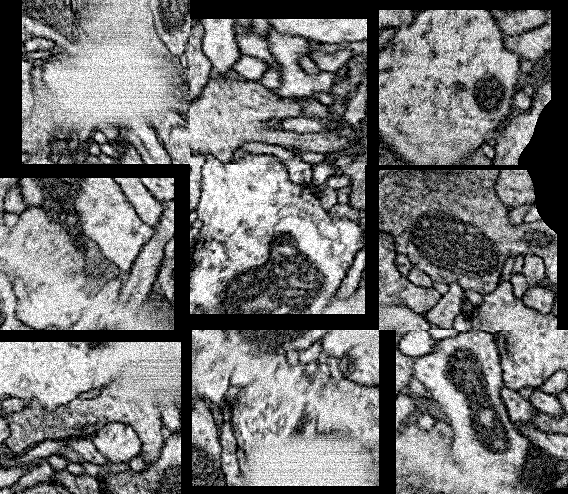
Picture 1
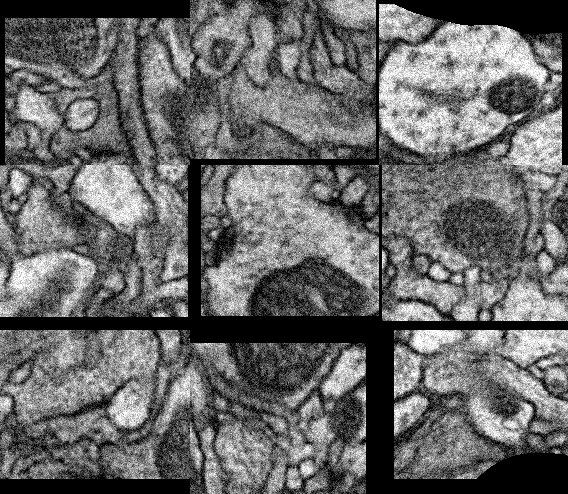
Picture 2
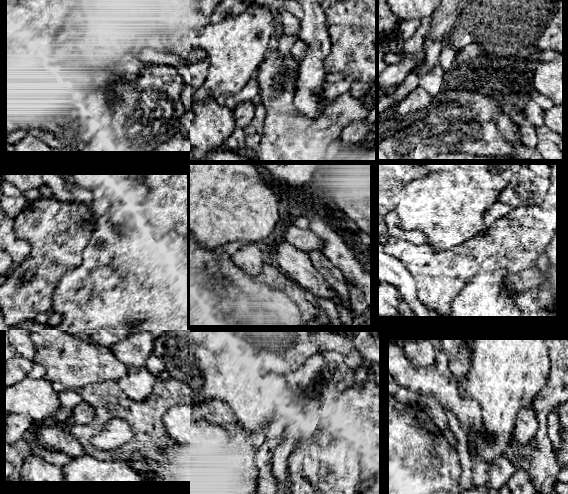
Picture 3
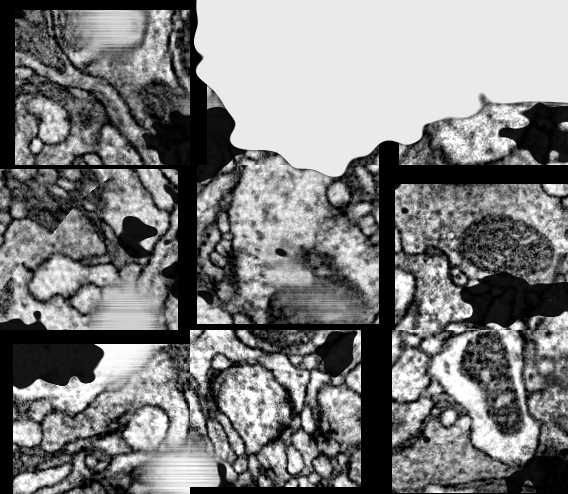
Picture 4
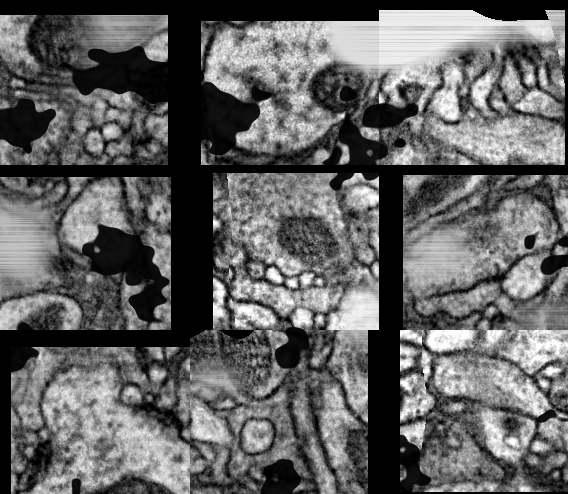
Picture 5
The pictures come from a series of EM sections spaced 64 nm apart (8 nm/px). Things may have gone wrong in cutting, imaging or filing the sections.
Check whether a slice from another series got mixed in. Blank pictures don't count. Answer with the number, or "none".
3

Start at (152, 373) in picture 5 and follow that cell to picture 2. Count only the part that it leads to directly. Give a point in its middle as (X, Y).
(345, 173)

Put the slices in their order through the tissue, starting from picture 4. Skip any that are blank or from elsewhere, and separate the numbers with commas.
4, 1, 2, 5

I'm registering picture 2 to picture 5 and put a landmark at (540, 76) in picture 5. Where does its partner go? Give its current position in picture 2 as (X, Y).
(349, 58)

